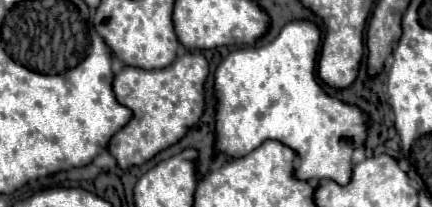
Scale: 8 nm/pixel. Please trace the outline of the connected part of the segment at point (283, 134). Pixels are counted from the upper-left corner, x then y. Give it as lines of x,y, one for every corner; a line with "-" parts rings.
289,22
289,24
281,30
281,34
279,34
273,42
269,42
267,46
261,46
261,48
239,48
239,50
231,52
231,54
217,66
217,70
215,70
215,100
217,100
217,104
215,104
215,134
217,134
217,138
215,138
215,152
225,154
225,156
231,156
231,158
243,158
245,154
249,154
251,150
255,150
255,148
257,148
259,144
263,144
265,140
277,140
277,142
289,146
289,148
297,154
297,164
295,164
295,172
293,172
295,178
305,180
305,182
327,178
327,180
335,180
335,182
341,184
341,186
345,186
345,184
349,182
349,178
351,178
351,154
353,154
355,148
361,148
361,144
365,142
367,122
365,122
365,116
363,116
363,112
361,112
359,108
347,106
347,104
339,102
337,98
331,98
331,96
323,90
323,86
317,84
315,74
313,74
313,72
315,72
317,48
319,48
319,28
317,28
315,24
311,24
311,22

